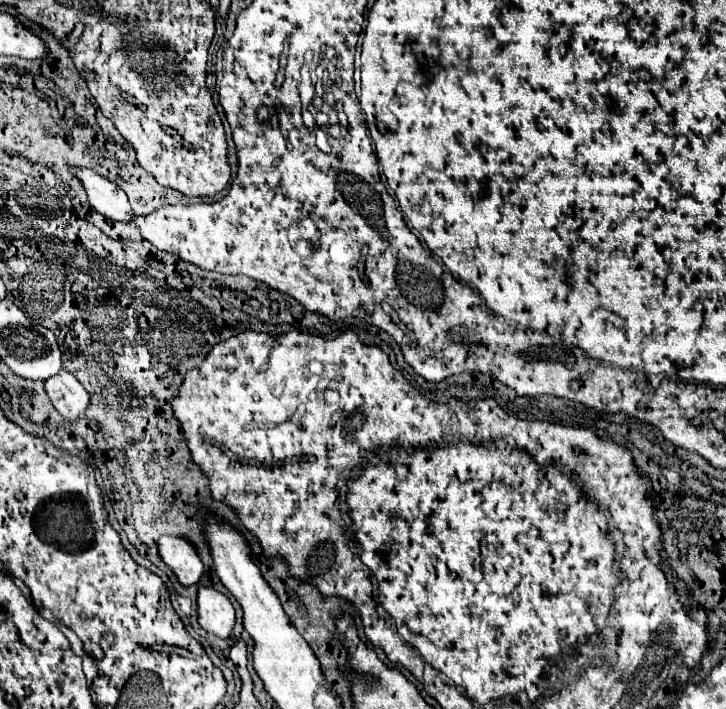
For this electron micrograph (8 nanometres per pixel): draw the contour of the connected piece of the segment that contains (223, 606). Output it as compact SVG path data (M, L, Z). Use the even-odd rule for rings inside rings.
M198 587L198 623L204 631L214 633L222 639L226 639L234 627L234 607L228 601L228 597L224 597L222 593L218 593L212 587Z

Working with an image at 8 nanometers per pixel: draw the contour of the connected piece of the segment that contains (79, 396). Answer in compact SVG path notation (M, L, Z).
M60 371L58 375L46 379L44 381L44 389L46 389L46 393L48 393L54 409L64 419L76 419L76 417L80 417L86 411L88 403L90 403L90 397L88 397L86 389L68 371Z

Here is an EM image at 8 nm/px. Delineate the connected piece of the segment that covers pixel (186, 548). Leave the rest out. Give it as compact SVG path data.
M160 537L158 541L158 555L160 559L174 571L182 585L194 585L200 581L204 573L204 565L196 555L192 543L182 537Z

